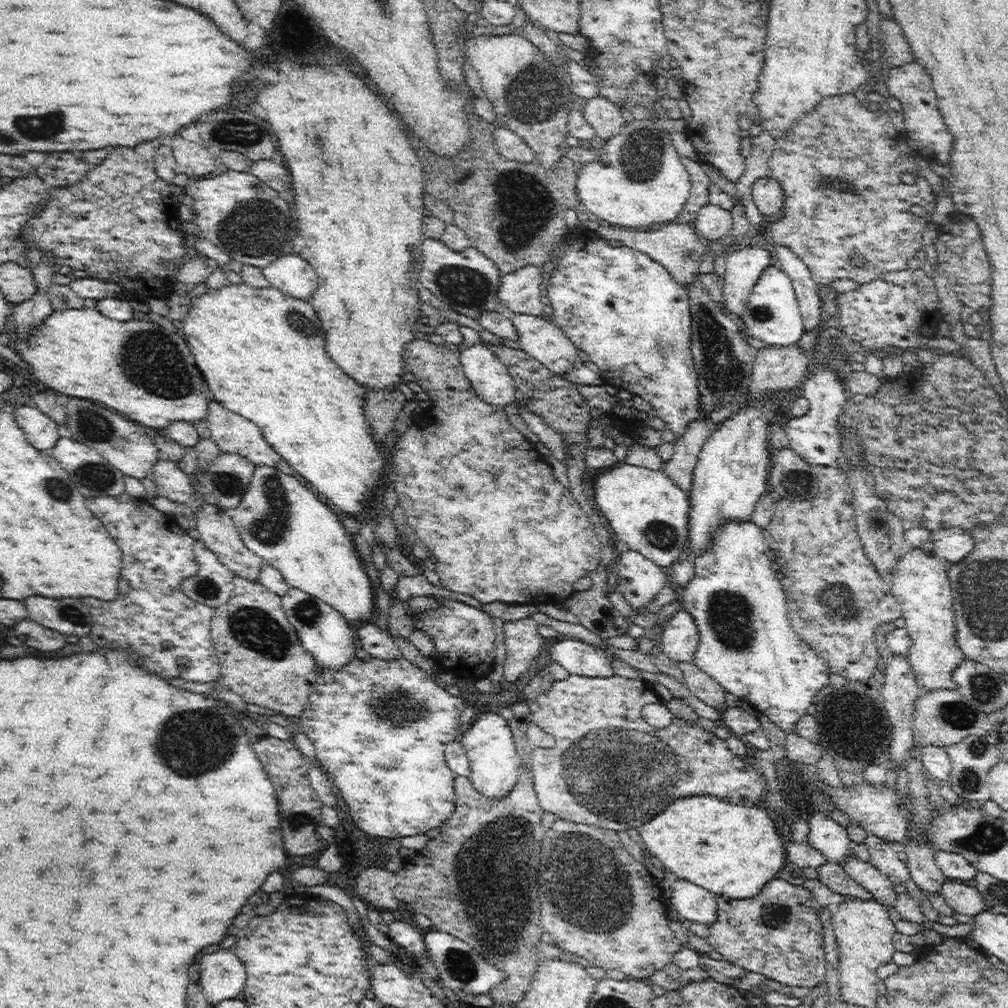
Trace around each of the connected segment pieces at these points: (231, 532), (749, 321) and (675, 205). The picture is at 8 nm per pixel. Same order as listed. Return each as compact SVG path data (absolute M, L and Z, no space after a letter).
M210 505L204 510L197 520L204 546L209 548L216 555L216 559L230 569L235 577L260 584L258 576L264 562L260 556L244 546L244 541L234 522L226 515L226 510Z
M768 264L753 286L745 308L743 322L754 338L763 340L768 346L787 347L796 345L802 334L804 334L802 320L790 276L783 269L780 270L780 268Z
M656 117L649 120L636 120L625 126L618 136L611 138L604 148L601 148L596 159L583 164L575 180L579 202L582 202L592 214L599 218L601 226L650 231L675 222L688 198L691 186L684 163L674 149L669 133L683 132L687 122L688 120L684 118L668 121Z

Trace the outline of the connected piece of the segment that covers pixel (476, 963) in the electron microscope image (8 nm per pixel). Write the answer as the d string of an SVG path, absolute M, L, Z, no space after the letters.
M444 932L427 933L424 943L428 951L426 959L434 962L439 971L440 979L455 992L464 991L476 995L489 994L507 977L504 970L488 961L472 945L450 936L450 934Z

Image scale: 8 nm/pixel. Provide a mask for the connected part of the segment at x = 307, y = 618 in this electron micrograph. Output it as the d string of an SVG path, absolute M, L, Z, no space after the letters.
M290 588L284 596L281 596L281 607L294 627L297 638L300 639L300 646L304 647L309 658L312 658L318 672L340 672L356 657L358 638L354 637L354 631L344 619L344 615L330 605L300 590Z

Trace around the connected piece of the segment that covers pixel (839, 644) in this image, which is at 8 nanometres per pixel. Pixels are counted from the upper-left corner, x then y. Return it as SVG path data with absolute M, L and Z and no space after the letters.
M835 465L820 468L819 496L812 500L790 502L780 499L774 502L775 514L767 530L776 540L777 552L784 554L788 574L781 577L788 605L791 627L827 660L835 674L854 682L868 680L875 674L880 646L875 641L876 627L883 622L901 616L901 606L896 603L889 579L879 572L863 547L857 532L853 493L846 472Z

